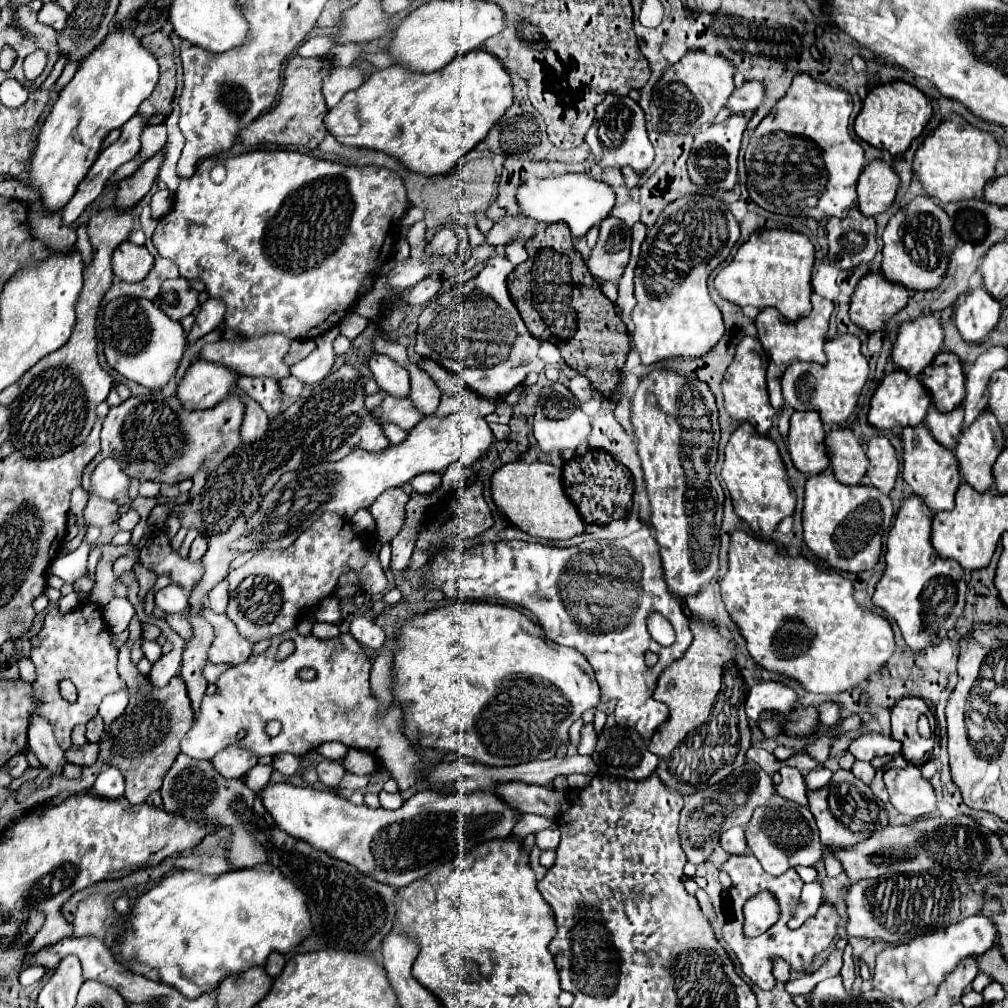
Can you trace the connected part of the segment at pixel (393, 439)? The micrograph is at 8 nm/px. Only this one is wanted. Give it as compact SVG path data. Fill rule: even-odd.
M383 421L381 423L381 429L383 429L383 433L385 433L385 437L389 439L389 443L393 445L393 443L401 443L403 439L406 439L408 436L408 431L403 431L401 427L397 427L395 423L389 423L389 421Z

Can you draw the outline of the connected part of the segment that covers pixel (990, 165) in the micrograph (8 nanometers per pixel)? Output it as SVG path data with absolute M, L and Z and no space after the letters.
M951 115L933 133L929 133L923 145L915 153L913 173L919 177L929 197L941 203L959 201L967 197L981 197L985 181L995 177L995 165L999 159L999 143L989 131L981 131L967 123L961 115Z

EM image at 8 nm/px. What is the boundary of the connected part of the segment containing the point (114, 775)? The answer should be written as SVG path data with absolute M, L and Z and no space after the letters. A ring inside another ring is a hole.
M113 767L103 769L101 775L95 781L93 791L97 795L105 795L105 797L121 797L123 791L125 791L125 783L123 783L121 773L117 769L113 769Z

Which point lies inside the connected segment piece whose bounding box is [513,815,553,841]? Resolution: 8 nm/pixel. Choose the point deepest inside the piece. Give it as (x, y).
(529, 823)

